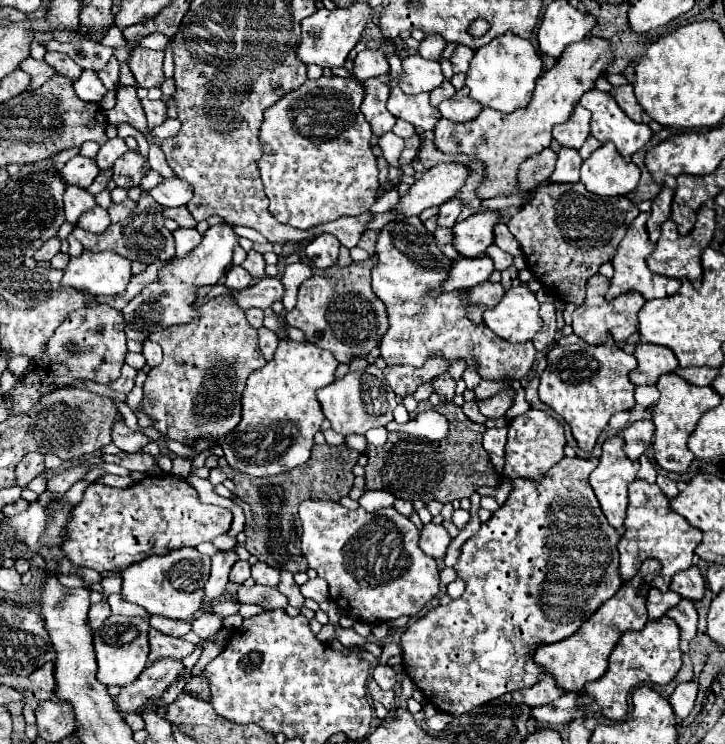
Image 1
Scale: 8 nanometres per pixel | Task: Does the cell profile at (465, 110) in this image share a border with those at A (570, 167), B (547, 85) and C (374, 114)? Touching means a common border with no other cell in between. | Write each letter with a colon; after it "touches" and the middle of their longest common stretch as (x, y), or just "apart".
A: apart
B: touches (461, 121)
C: apart

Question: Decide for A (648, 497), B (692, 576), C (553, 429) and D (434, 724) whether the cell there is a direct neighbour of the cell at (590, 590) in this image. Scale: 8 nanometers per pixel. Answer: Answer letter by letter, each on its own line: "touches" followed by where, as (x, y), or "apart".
A: touches (618, 560)
B: apart
C: touches (541, 477)
D: touches (447, 712)

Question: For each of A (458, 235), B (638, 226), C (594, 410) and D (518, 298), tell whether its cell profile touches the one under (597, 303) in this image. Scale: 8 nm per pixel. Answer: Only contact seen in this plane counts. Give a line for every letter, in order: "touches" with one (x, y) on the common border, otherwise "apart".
A: apart
B: touches (622, 294)
C: touches (597, 344)
D: apart

